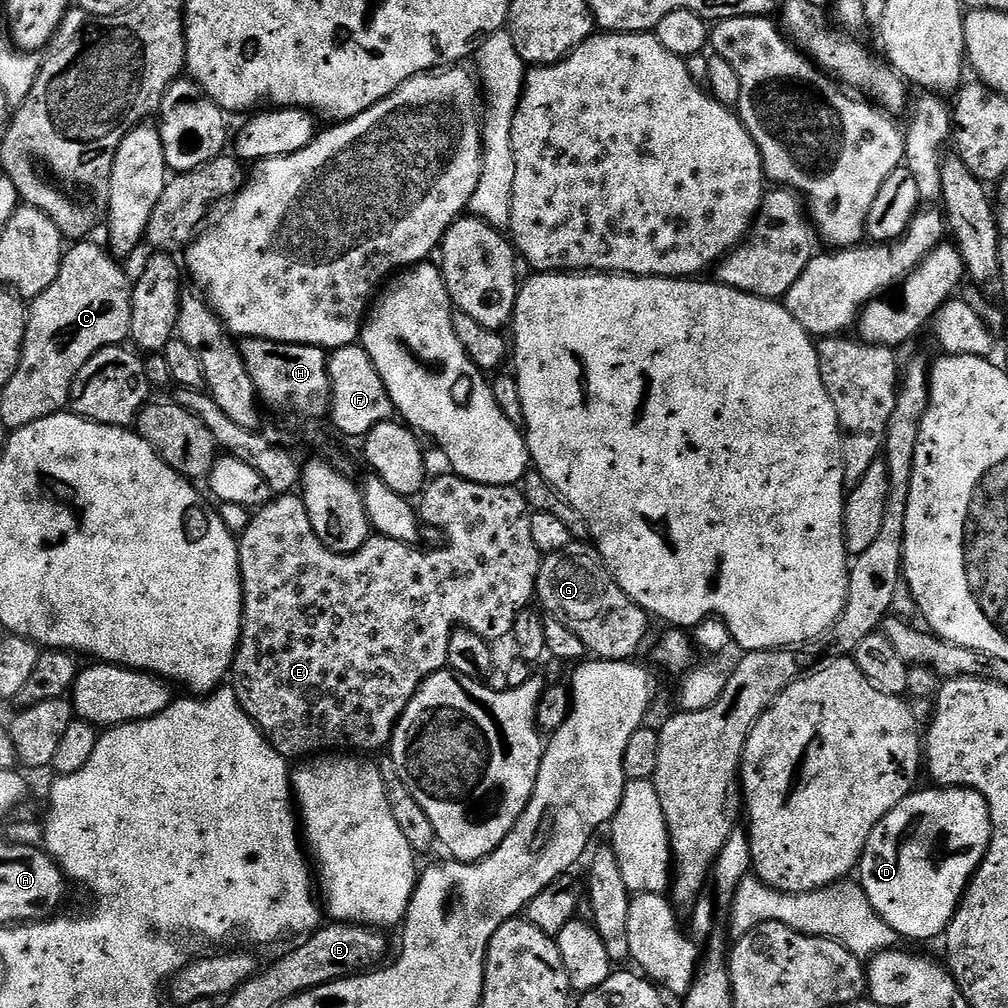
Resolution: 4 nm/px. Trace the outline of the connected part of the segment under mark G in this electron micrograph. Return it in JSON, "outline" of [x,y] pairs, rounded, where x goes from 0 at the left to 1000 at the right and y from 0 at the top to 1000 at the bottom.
{"outline":[[[583,538],[563,540],[557,548],[545,548],[537,555],[536,568],[532,574],[531,594],[534,599],[536,595],[535,602],[547,614],[560,619],[577,635],[588,652],[596,655],[626,656],[630,652],[627,650],[638,641],[639,634],[643,631],[643,618],[645,618],[643,608],[618,587],[603,566],[603,561],[595,555],[595,549]]]}

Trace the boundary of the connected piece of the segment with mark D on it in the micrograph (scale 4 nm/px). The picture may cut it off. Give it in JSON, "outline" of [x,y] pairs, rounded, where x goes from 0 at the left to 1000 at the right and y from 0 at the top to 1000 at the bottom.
{"outline":[[[921,780],[918,786],[913,785],[905,785],[867,819],[853,849],[851,876],[857,881],[863,898],[893,931],[925,933],[939,926],[940,916],[952,900],[964,868],[976,854],[984,834],[984,813],[978,792],[966,782]]]}

